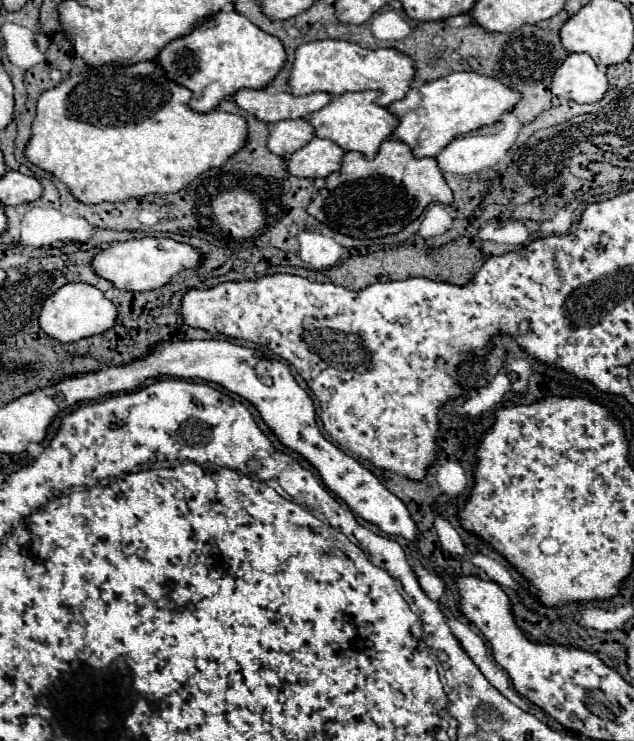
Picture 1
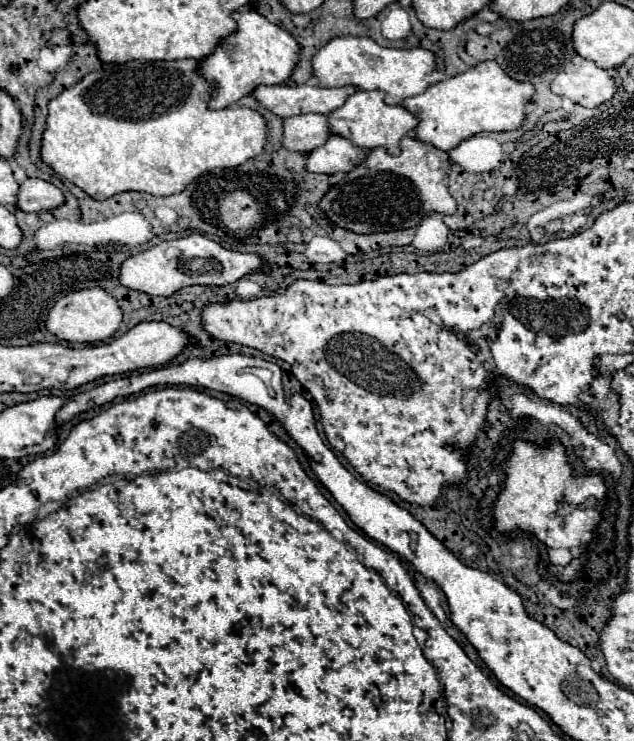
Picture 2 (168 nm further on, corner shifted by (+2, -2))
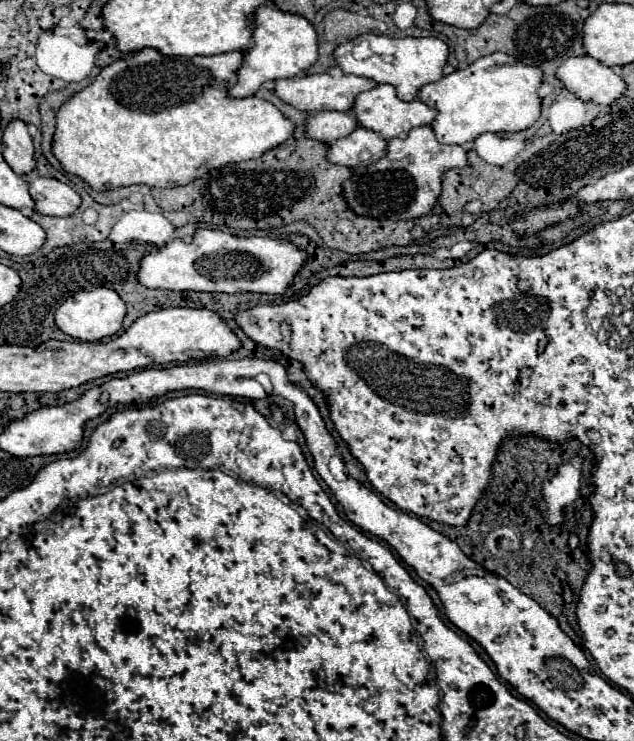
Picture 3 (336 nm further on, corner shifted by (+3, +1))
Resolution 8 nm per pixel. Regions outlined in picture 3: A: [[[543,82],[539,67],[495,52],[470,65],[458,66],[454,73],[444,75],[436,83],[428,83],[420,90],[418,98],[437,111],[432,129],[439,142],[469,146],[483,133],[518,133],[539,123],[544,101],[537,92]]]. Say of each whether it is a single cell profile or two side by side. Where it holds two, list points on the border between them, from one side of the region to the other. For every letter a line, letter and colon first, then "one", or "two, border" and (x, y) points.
A: one

